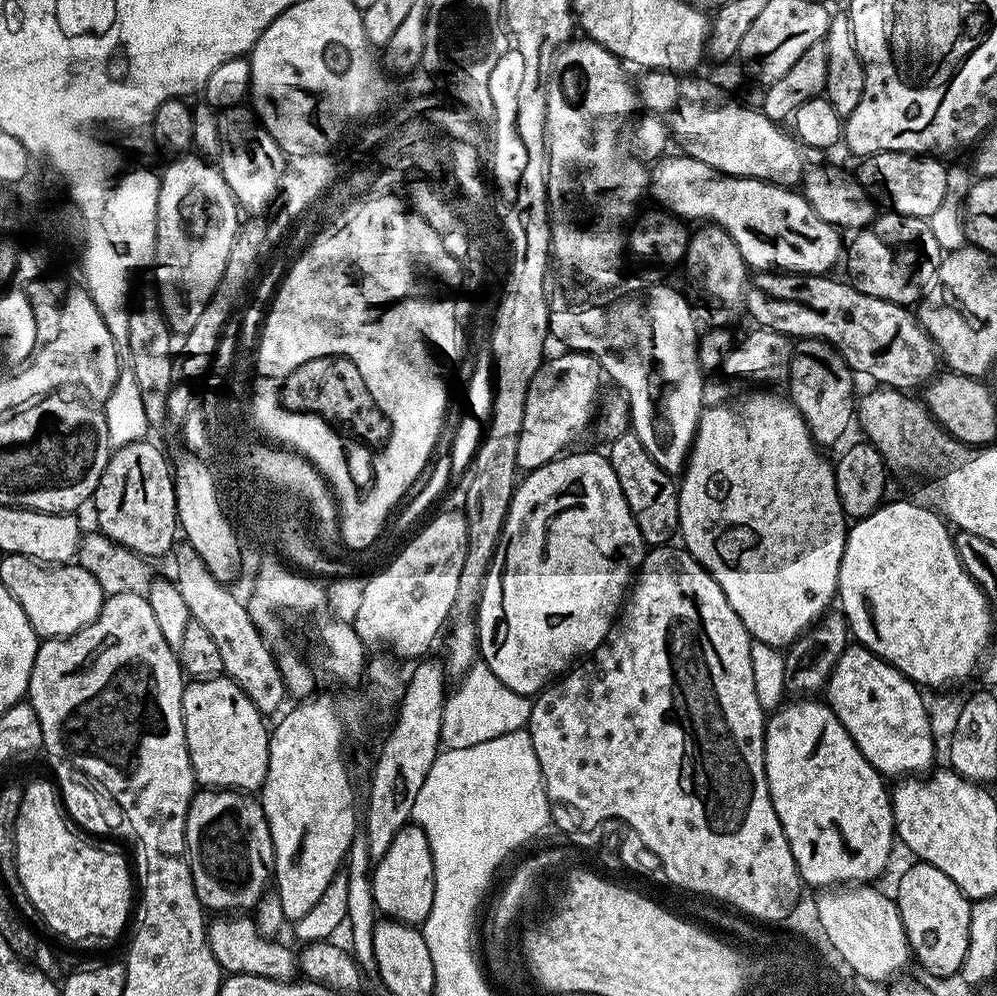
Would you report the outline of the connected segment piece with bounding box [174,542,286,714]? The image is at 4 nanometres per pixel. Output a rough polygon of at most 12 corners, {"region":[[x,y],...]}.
{"region":[[177,543],[174,583],[260,713],[284,679],[247,603]]}

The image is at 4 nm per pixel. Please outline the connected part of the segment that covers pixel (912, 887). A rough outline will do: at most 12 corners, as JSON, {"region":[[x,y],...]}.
{"region":[[938,866],[900,876],[896,909],[932,976],[964,967],[973,901]]}

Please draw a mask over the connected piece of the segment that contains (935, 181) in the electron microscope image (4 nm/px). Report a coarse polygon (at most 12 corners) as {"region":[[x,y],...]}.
{"region":[[880,152],[854,175],[900,216],[929,218],[945,197],[935,156]]}

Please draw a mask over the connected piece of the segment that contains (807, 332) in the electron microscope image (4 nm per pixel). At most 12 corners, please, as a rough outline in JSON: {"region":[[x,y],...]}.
{"region":[[757,273],[755,325],[827,341],[916,390],[940,359],[905,305],[826,274]]}

